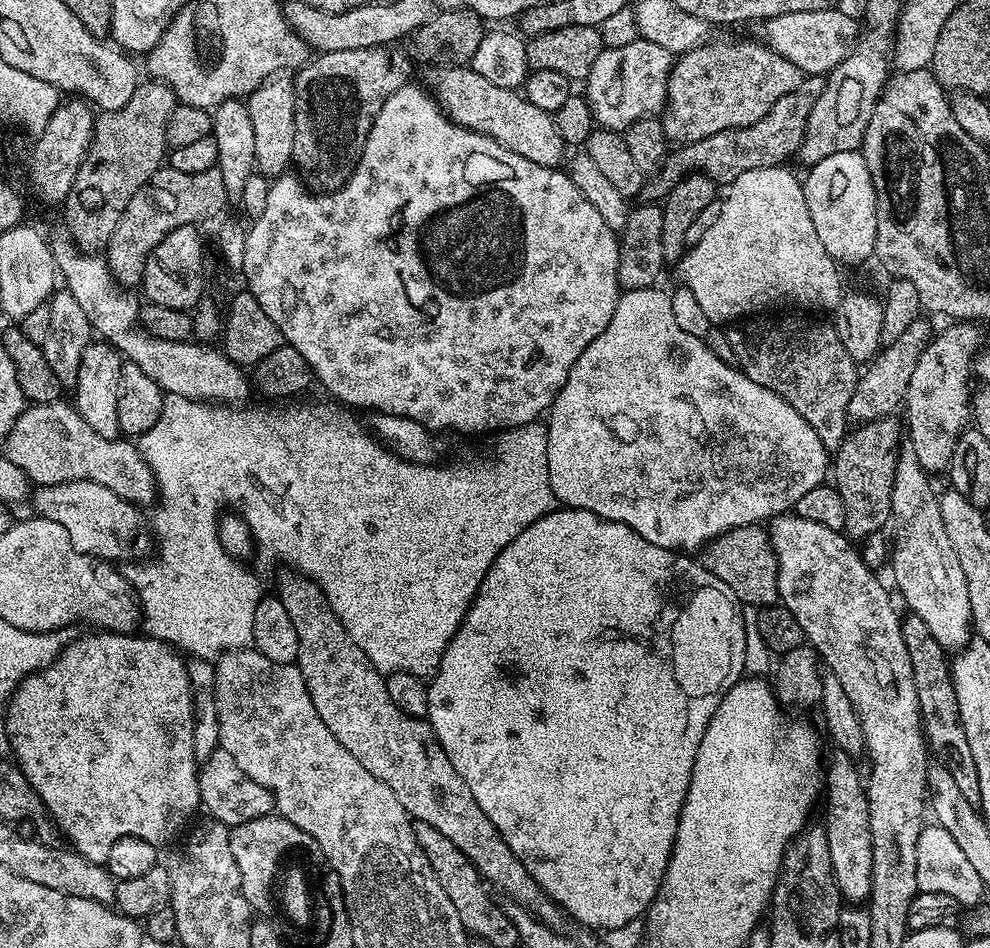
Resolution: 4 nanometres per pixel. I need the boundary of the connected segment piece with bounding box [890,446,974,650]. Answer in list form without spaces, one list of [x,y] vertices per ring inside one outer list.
[[[910,446],[901,447],[900,457],[896,463],[896,477],[892,491],[892,513],[900,519],[900,529],[896,532],[896,546],[890,552],[890,568],[896,579],[896,588],[902,599],[908,603],[907,611],[911,615],[922,618],[930,634],[945,650],[963,650],[968,647],[974,636],[972,627],[972,611],[970,610],[970,594],[966,590],[966,574],[962,574],[962,566],[958,562],[958,554],[954,554],[954,546],[950,546],[950,538],[946,534],[946,526],[942,522],[942,510],[937,489],[932,489],[924,468],[918,462],[914,450]]]

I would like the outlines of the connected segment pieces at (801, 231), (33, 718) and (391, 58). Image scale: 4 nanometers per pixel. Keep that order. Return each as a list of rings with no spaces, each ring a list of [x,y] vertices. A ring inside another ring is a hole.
[[[777,166],[746,170],[746,174],[727,185],[728,197],[725,200],[723,197],[718,204],[720,213],[713,218],[708,229],[700,232],[698,242],[691,245],[675,265],[676,272],[680,275],[679,283],[688,288],[690,294],[694,294],[698,306],[702,306],[706,318],[713,325],[724,326],[753,314],[764,314],[767,313],[764,312],[767,308],[832,310],[840,303],[842,289],[840,276],[836,273],[837,261],[826,254],[826,246],[822,246],[818,230],[814,230],[814,222],[806,206],[803,183],[799,179],[796,181],[795,174],[786,169],[787,167]]]
[[[100,630],[92,635],[96,636],[84,636],[81,640],[73,639],[64,647],[64,649],[62,649],[62,651],[60,651],[60,655],[56,657],[56,660],[53,661],[52,664],[48,664],[45,668],[41,668],[40,671],[33,672],[32,675],[24,677],[23,682],[16,688],[16,691],[11,693],[9,700],[12,701],[8,704],[8,717],[4,720],[4,728],[8,731],[8,744],[12,747],[13,754],[16,755],[16,757],[14,757],[15,763],[18,765],[20,771],[24,773],[25,778],[30,782],[32,789],[40,795],[40,800],[43,802],[44,807],[48,809],[48,814],[52,817],[52,821],[54,821],[57,828],[64,833],[65,841],[67,841],[69,845],[73,844],[73,846],[76,847],[73,849],[90,863],[103,865],[110,854],[110,846],[114,846],[114,842],[118,842],[118,838],[122,838],[123,836],[133,836],[134,838],[142,838],[151,844],[163,846],[168,840],[168,828],[172,832],[182,831],[181,833],[183,833],[185,831],[184,823],[195,814],[196,808],[198,812],[198,809],[201,807],[200,778],[198,775],[198,763],[194,756],[194,728],[196,716],[192,711],[190,682],[187,678],[187,663],[185,663],[183,659],[180,661],[181,653],[173,650],[169,645],[165,644],[163,640],[153,640],[144,634],[136,636],[125,634],[123,632],[105,632]]]
[[[385,46],[382,48],[355,48],[352,52],[347,52],[346,50],[321,52],[315,57],[317,60],[309,59],[295,73],[292,85],[292,93],[294,94],[294,150],[292,151],[292,164],[305,188],[317,194],[321,192],[335,192],[337,188],[341,188],[352,176],[352,172],[356,169],[356,164],[360,161],[366,138],[370,134],[372,119],[378,114],[378,110],[382,110],[386,98],[390,98],[390,94],[394,94],[394,90],[398,90],[403,84],[409,83],[408,56],[404,52],[399,52],[398,49],[399,47],[396,46]]]

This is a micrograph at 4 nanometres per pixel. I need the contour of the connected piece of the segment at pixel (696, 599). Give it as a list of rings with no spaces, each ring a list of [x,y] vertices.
[[[560,506],[542,518],[538,518],[538,522],[526,526],[526,530],[522,530],[522,534],[518,534],[518,538],[514,538],[514,542],[510,542],[510,546],[502,549],[498,558],[494,558],[486,578],[472,599],[472,605],[468,607],[468,612],[464,615],[459,630],[456,631],[454,638],[446,646],[440,659],[440,665],[436,667],[435,673],[427,685],[429,708],[426,720],[427,723],[431,724],[446,758],[450,758],[450,766],[454,766],[454,770],[460,775],[462,782],[466,782],[466,786],[470,790],[470,794],[474,794],[474,802],[478,802],[482,814],[486,814],[486,818],[490,818],[490,822],[498,830],[498,834],[504,839],[506,846],[510,846],[516,859],[522,862],[522,866],[526,866],[526,870],[536,879],[541,890],[571,919],[573,916],[578,923],[585,924],[588,928],[607,930],[626,926],[626,922],[641,919],[647,913],[648,907],[652,905],[652,901],[656,899],[656,892],[660,888],[668,860],[672,857],[672,847],[676,841],[678,822],[690,786],[698,746],[702,746],[702,734],[706,734],[706,726],[710,726],[710,718],[714,714],[714,710],[718,710],[718,702],[722,702],[724,695],[745,675],[744,659],[748,656],[748,632],[744,629],[744,616],[740,611],[742,611],[741,605],[738,603],[736,595],[730,590],[730,586],[726,586],[726,582],[718,582],[718,578],[714,578],[714,574],[710,574],[710,570],[706,570],[699,559],[679,550],[654,546],[654,542],[646,542],[646,538],[642,538],[637,532],[630,530],[630,526],[626,526],[622,522],[610,522],[606,518],[598,518],[598,514],[594,514],[590,510]]]

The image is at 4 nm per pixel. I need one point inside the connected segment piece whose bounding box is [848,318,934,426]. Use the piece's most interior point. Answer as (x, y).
(883, 386)

